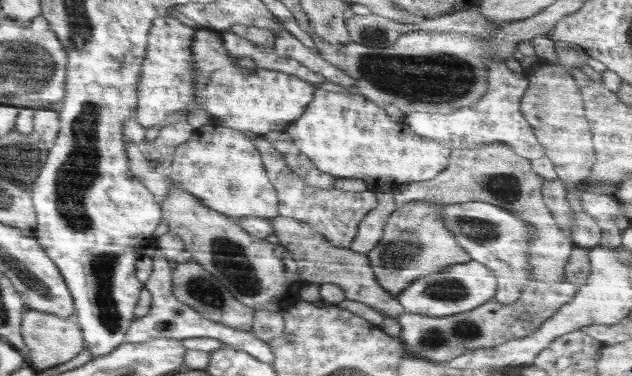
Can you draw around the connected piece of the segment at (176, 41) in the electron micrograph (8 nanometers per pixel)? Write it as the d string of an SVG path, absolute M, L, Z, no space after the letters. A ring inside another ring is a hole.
M163 16L152 21L148 33L146 56L142 63L139 84L137 84L137 104L134 119L154 132L173 112L185 110L193 103L195 91L191 89L192 39L194 29L171 16Z

